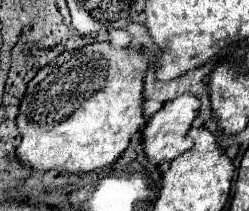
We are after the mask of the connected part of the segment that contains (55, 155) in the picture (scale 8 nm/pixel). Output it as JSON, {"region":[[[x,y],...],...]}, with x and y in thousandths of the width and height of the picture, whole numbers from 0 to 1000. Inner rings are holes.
{"region":[[[373,199],[229,265],[108,398],[108,436],[84,474],[84,531],[68,559],[68,597],[92,645],[68,692],[76,758],[141,806],[237,815],[365,815],[462,768],[518,692],[526,645],[566,626],[590,588],[590,559],[574,550],[574,360],[590,313],[590,246],[462,227],[438,199]]]}

